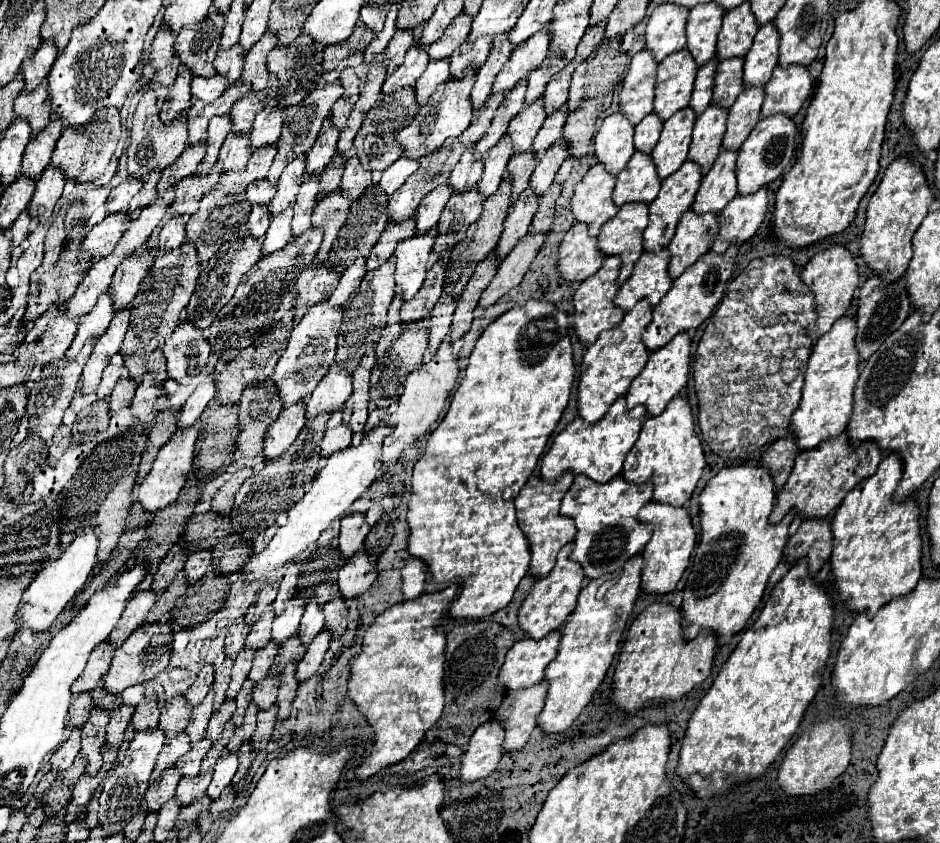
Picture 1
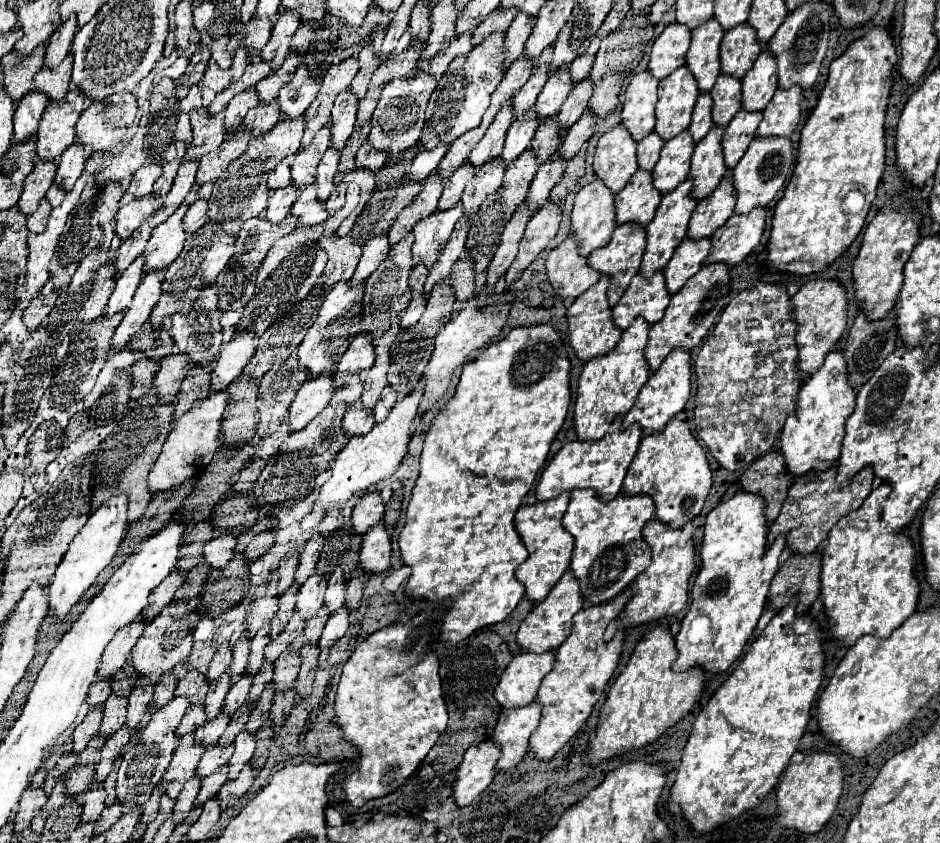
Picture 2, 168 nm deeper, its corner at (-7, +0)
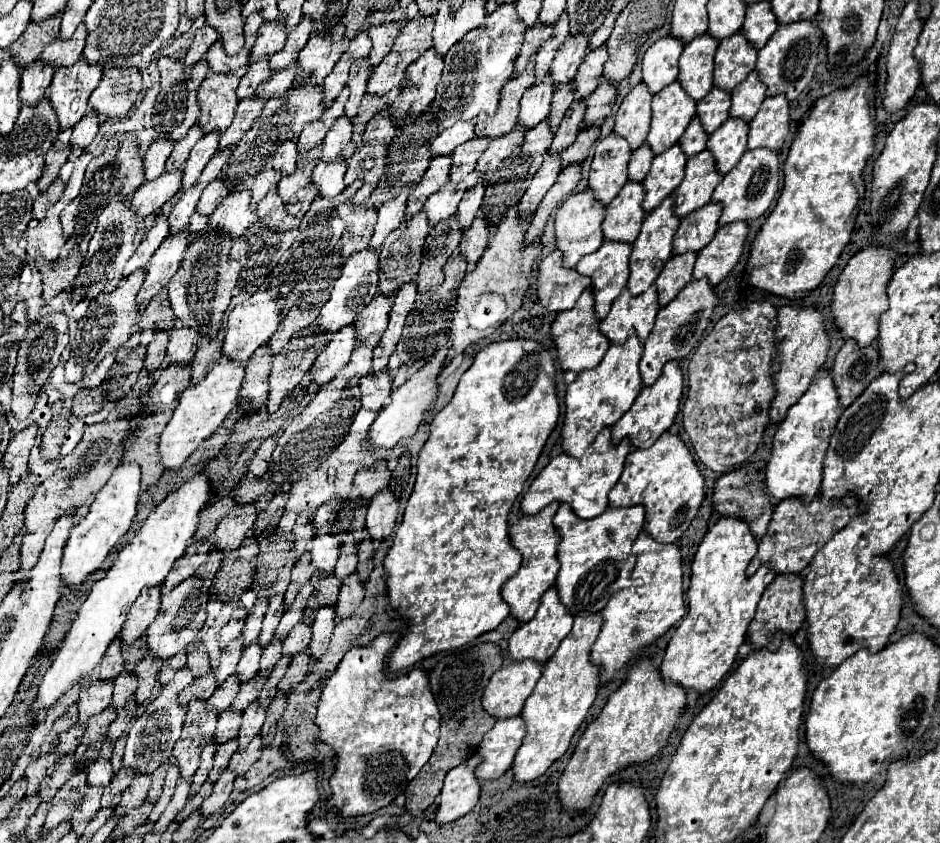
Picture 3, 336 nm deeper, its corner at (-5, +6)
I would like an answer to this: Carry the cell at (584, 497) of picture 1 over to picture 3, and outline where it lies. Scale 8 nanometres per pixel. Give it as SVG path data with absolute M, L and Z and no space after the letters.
M566 506L558 508L554 516L554 526L560 534L558 544L560 572L556 578L556 590L560 602L572 616L600 612L616 590L628 586L630 574L636 564L632 544L642 532L642 524L644 524L642 506L608 508L604 514L592 518L590 522L578 522L578 518L574 518L574 514L570 514L570 508Z

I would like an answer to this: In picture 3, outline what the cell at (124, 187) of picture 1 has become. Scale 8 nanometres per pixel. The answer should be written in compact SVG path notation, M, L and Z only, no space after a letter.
M160 138L150 144L146 158L144 158L146 180L154 180L164 172L164 164L166 164L172 148L174 148L174 142L170 138Z

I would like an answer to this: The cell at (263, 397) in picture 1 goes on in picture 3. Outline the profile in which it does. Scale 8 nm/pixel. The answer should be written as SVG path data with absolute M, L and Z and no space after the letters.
M316 330L310 336L294 336L292 342L284 344L284 348L274 356L272 374L270 374L270 396L268 396L268 412L276 412L282 400L296 388L302 376L312 368L316 360L316 350L328 344L326 334Z

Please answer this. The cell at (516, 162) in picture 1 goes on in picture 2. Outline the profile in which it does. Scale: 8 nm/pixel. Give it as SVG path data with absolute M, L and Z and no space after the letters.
M556 118L552 120L544 120L540 122L536 134L534 134L534 140L532 140L532 154L536 156L536 160L540 164L544 164L546 160L550 160L556 152L556 148L560 146L560 130L556 128Z

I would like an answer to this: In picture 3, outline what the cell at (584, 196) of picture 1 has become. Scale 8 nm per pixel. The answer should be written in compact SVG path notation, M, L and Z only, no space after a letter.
M590 190L572 194L566 198L566 202L556 212L556 224L554 224L556 246L558 246L558 250L562 250L562 260L564 260L562 264L566 268L574 268L582 256L596 252L602 246L602 242L604 242L602 220L604 220L604 206L594 200Z

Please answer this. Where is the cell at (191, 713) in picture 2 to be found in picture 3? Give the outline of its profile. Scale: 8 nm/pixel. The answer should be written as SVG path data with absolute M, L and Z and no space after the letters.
M210 670L206 676L200 676L196 678L190 686L186 686L182 692L180 692L180 702L182 704L188 704L190 698L198 696L198 698L210 698L210 694L216 690L218 682L216 682L216 676L214 676L216 670Z

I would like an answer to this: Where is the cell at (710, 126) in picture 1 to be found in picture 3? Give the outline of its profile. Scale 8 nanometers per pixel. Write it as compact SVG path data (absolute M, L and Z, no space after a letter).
M708 150L690 158L686 164L686 176L682 184L674 190L674 214L678 218L684 218L690 212L708 204L710 194L720 180L722 176L718 176L716 164Z

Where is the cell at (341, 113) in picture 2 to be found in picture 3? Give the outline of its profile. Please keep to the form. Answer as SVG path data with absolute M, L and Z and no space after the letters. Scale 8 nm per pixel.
M358 58L354 62L354 66L350 68L350 76L348 76L348 86L350 86L350 98L346 102L346 116L354 118L358 114L360 108L360 100L366 94L366 84L368 78L372 74L372 66L368 64L368 58Z

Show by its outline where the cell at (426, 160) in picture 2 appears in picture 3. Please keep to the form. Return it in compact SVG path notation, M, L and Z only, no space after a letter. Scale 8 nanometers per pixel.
M476 120L456 122L454 126L442 130L442 134L432 142L430 150L434 150L434 156L450 154L456 146L472 140L474 138L474 130L476 130Z

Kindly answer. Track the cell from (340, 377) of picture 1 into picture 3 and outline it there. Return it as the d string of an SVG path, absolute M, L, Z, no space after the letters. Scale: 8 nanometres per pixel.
M376 294L368 306L362 308L362 312L356 318L356 332L358 340L368 338L370 334L382 334L388 326L388 316L394 306L394 296Z

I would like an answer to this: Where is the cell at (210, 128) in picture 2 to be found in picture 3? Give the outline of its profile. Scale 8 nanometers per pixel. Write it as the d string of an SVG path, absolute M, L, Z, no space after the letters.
M232 72L224 74L210 74L200 90L198 90L198 102L200 102L200 120L198 124L202 126L204 132L210 130L226 130L232 124L234 118L234 108L238 104L236 96L236 86L240 78Z

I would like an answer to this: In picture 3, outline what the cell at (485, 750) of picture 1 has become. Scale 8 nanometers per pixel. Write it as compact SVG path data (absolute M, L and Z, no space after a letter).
M476 754L446 774L434 818L438 826L456 822L478 804L480 782L474 778L474 766L478 766Z

